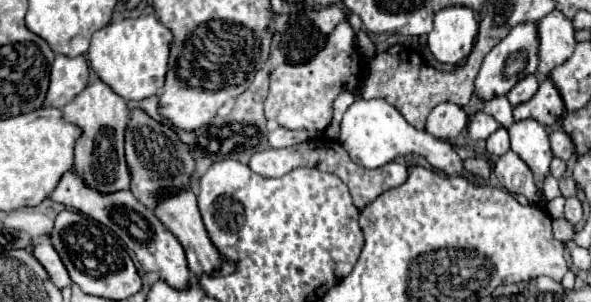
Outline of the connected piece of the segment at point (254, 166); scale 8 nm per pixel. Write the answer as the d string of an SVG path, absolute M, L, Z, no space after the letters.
M316 138L316 140L302 142L302 144L296 144L296 146L290 146L290 148L282 148L282 150L268 148L268 150L256 152L248 162L248 168L252 172L264 176L264 178L280 178L280 176L284 176L286 172L290 172L298 166L308 166L308 168L316 168L320 172L336 174L348 186L348 190L352 194L352 200L354 200L354 206L358 210L362 210L364 206L374 202L382 192L386 192L390 188L396 188L398 184L404 184L406 182L406 172L408 172L408 168L404 164L398 164L398 162L390 162L382 168L368 170L368 168L352 162L348 152L342 148L340 142L328 140L328 138Z

